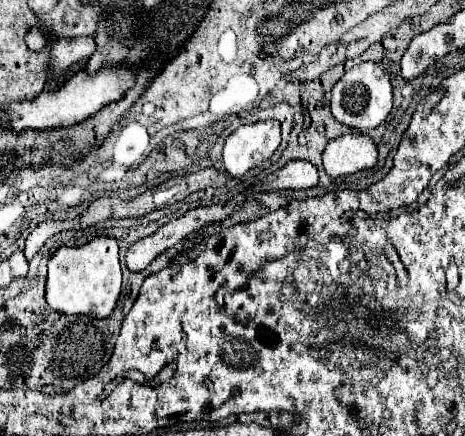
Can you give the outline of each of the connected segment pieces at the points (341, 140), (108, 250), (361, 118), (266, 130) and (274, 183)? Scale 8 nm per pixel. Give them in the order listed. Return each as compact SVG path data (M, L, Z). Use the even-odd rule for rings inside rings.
M348 133L330 141L322 153L324 169L332 179L372 169L378 163L378 147L368 135Z
M96 237L82 247L60 247L50 263L46 277L46 301L64 315L90 315L96 307L96 317L106 319L116 309L122 293L122 273L118 261L118 243L114 237Z
M372 61L360 63L358 67L348 69L344 73L344 77L332 87L330 107L332 107L332 115L342 125L348 125L348 127L360 129L360 131L362 129L376 129L378 125L382 125L388 119L388 115L394 107L388 71L382 65L376 65Z
M260 121L238 127L224 143L224 167L230 177L242 177L266 163L280 147L280 123Z
M290 161L286 167L270 173L264 179L264 187L270 191L304 191L318 185L318 171L308 161Z

